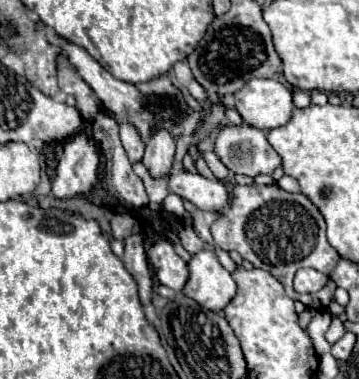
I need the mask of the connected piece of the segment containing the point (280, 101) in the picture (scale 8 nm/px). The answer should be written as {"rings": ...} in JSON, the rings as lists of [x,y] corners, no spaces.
{"rings":[[[271,78],[249,80],[233,94],[233,98],[241,118],[259,130],[271,130],[287,124],[295,108],[291,102],[291,90]]]}

